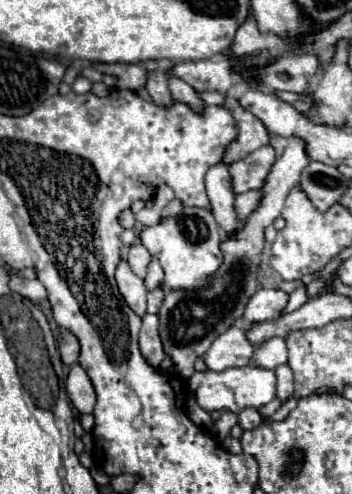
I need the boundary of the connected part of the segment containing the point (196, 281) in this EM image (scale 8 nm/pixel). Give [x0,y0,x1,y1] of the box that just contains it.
[140,207,220,289]

